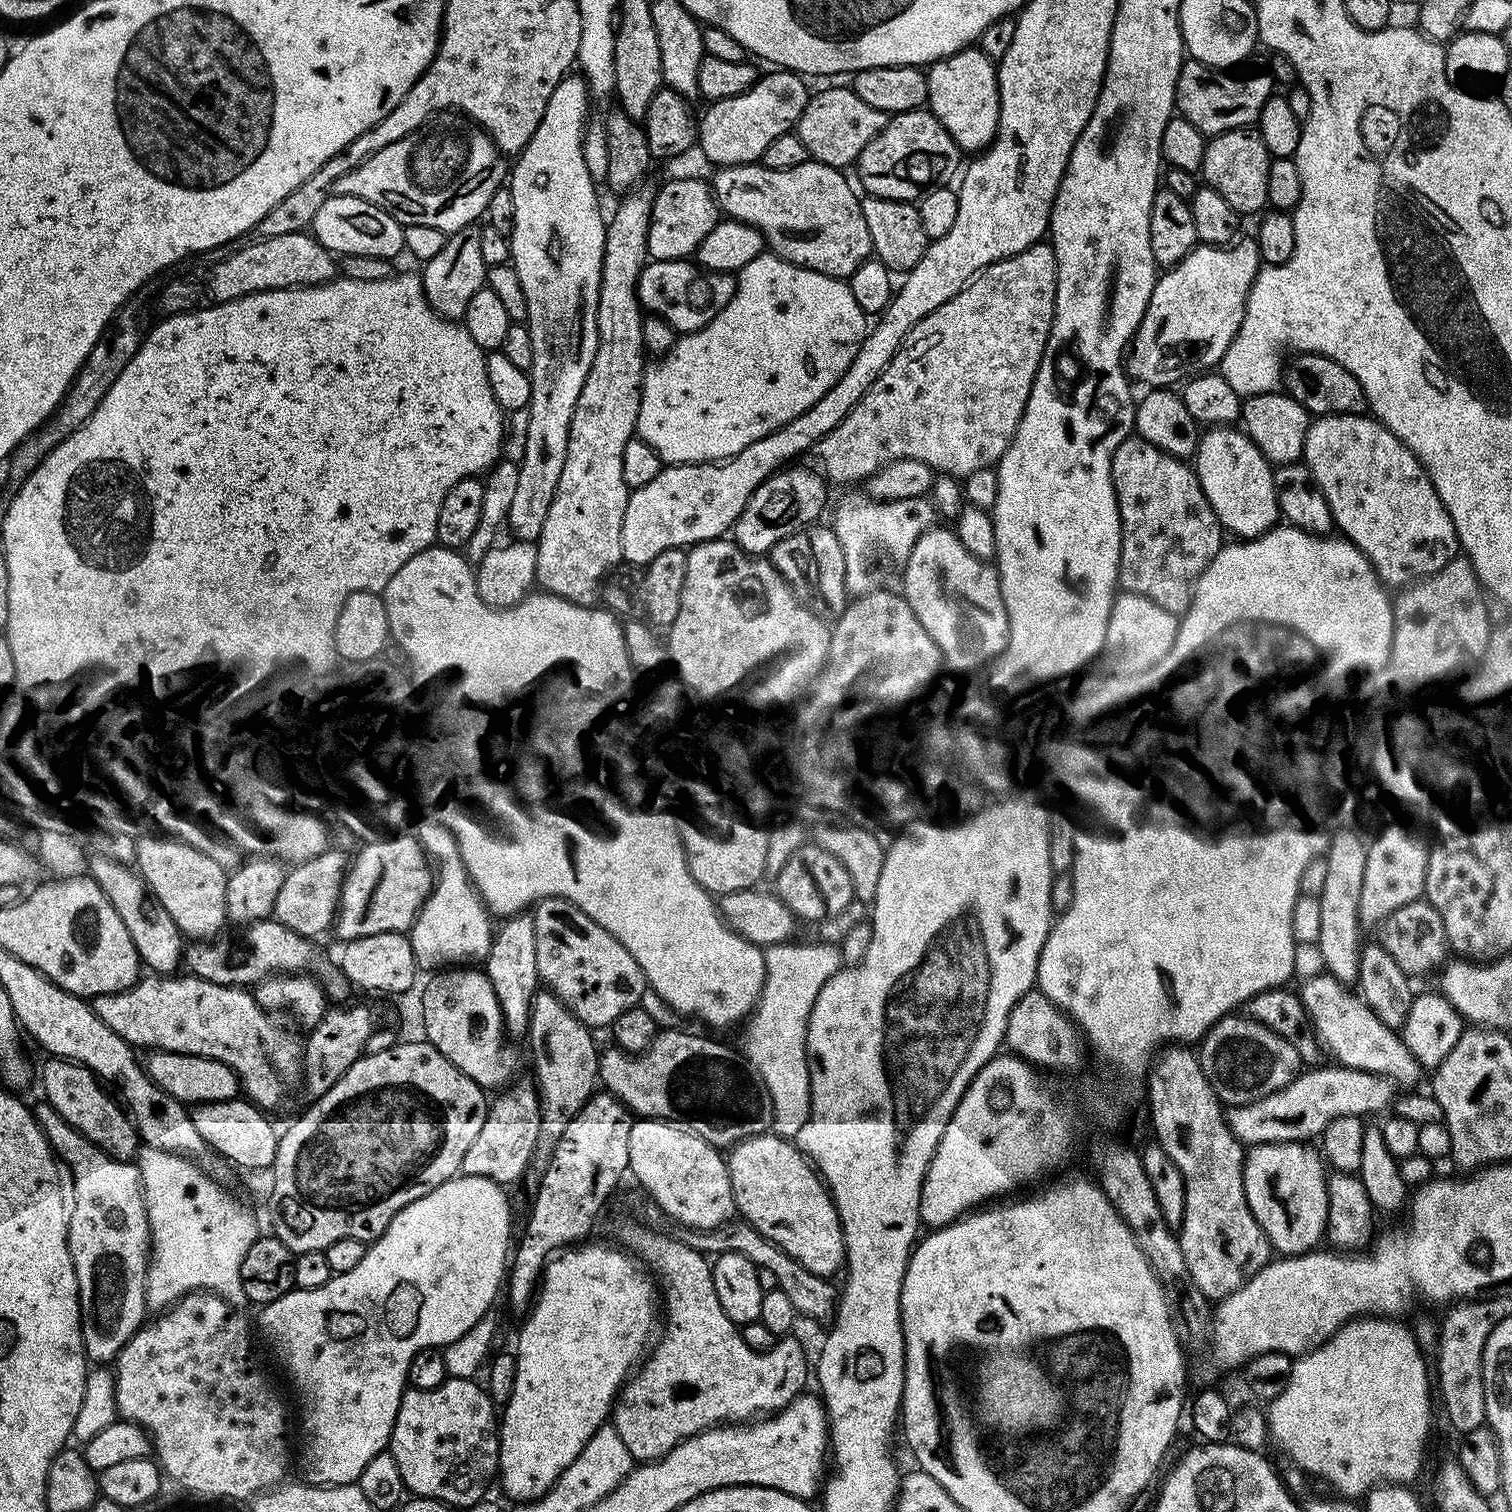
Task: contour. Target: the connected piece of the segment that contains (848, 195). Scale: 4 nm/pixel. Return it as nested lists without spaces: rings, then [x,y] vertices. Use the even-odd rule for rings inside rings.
[[[809,159],[801,166],[791,167],[790,170],[770,170],[768,167],[760,164],[739,164],[739,165],[723,165],[719,167],[717,172],[710,180],[710,187],[713,191],[713,196],[716,199],[717,207],[731,219],[742,220],[748,225],[753,225],[764,236],[765,245],[777,256],[782,257],[791,264],[798,265],[800,268],[813,269],[818,273],[826,274],[828,277],[846,280],[852,276],[854,270],[858,268],[866,259],[871,257],[872,243],[870,242],[870,232],[867,229],[866,220],[862,215],[860,206],[861,199],[856,196],[849,182],[846,180],[846,175],[841,169],[826,166],[824,163],[818,163],[813,159]]]

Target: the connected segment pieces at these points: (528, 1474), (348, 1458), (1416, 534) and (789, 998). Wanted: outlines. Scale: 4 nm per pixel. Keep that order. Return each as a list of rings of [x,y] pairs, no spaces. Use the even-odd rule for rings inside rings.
[[[588,1243],[569,1247],[545,1264],[534,1303],[523,1317],[524,1325],[514,1347],[514,1390],[498,1420],[498,1482],[515,1502],[546,1495],[582,1454],[592,1435],[605,1427],[620,1389],[641,1363],[653,1339],[652,1327],[658,1324],[658,1288],[653,1277],[623,1247]]]
[[[457,1174],[451,1180],[442,1182],[430,1194],[410,1202],[393,1220],[388,1229],[377,1240],[371,1241],[365,1250],[365,1257],[352,1270],[335,1273],[326,1286],[318,1286],[318,1290],[302,1290],[296,1288],[282,1298],[263,1305],[260,1312],[260,1328],[264,1336],[276,1347],[280,1360],[286,1371],[292,1375],[292,1384],[300,1395],[300,1416],[304,1419],[304,1472],[307,1483],[313,1486],[331,1486],[333,1484],[356,1484],[360,1479],[366,1462],[374,1458],[374,1454],[385,1451],[389,1447],[389,1436],[398,1414],[399,1403],[408,1384],[408,1367],[410,1362],[423,1348],[443,1349],[454,1343],[470,1326],[481,1323],[495,1302],[495,1295],[505,1283],[506,1269],[510,1264],[510,1245],[512,1240],[512,1208],[508,1205],[508,1196],[503,1187],[495,1184],[490,1178],[465,1176]]]
[[[1333,414],[1331,416],[1315,417],[1308,426],[1306,446],[1304,447],[1302,460],[1308,469],[1309,476],[1312,477],[1313,484],[1320,489],[1320,493],[1326,498],[1328,509],[1332,515],[1333,525],[1338,529],[1338,532],[1340,528],[1339,535],[1343,539],[1349,540],[1370,561],[1372,569],[1380,577],[1381,584],[1385,586],[1393,584],[1396,590],[1403,589],[1405,586],[1411,586],[1417,580],[1422,580],[1426,576],[1432,576],[1438,570],[1442,570],[1446,567],[1448,561],[1457,555],[1458,541],[1456,539],[1456,531],[1454,530],[1454,522],[1450,518],[1446,506],[1442,506],[1442,498],[1438,498],[1438,490],[1434,490],[1432,479],[1428,477],[1426,470],[1420,465],[1415,454],[1385,424],[1381,424],[1379,420],[1373,418],[1371,415]]]
[[[789,942],[787,944],[775,944],[769,948],[763,949],[764,954],[764,989],[760,992],[760,998],[756,1001],[754,1011],[747,1017],[744,1028],[744,1052],[742,1048],[742,1056],[747,1063],[755,1066],[760,1077],[764,1079],[766,1090],[772,1099],[772,1126],[771,1131],[775,1135],[785,1138],[795,1138],[798,1130],[802,1130],[802,1126],[806,1126],[806,1122],[810,1118],[810,1110],[812,1109],[812,1094],[810,1092],[810,1070],[808,1069],[808,1043],[806,1042],[806,1034],[808,1033],[808,1015],[810,1010],[814,1010],[814,1002],[818,998],[818,994],[822,990],[822,986],[826,986],[826,982],[836,972],[840,971],[842,961],[840,959],[840,950],[835,943],[832,944],[796,944],[797,942]]]

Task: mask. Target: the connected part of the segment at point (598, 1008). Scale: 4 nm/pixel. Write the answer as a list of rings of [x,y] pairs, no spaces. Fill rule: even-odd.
[[[558,898],[539,901],[531,918],[539,983],[558,997],[581,1023],[592,1030],[607,1029],[623,1011],[639,1005],[646,991],[644,971],[618,938],[606,934],[582,910]]]

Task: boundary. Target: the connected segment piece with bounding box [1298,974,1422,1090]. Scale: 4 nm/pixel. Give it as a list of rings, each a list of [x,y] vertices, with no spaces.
[[[1321,974],[1303,981],[1298,995],[1308,1014],[1308,1023],[1323,1051],[1329,1052],[1337,1065],[1357,1068],[1385,1076],[1396,1086],[1412,1090],[1422,1075],[1420,1063],[1404,1045],[1401,1033],[1388,1028],[1375,1017],[1353,989],[1329,974]]]

